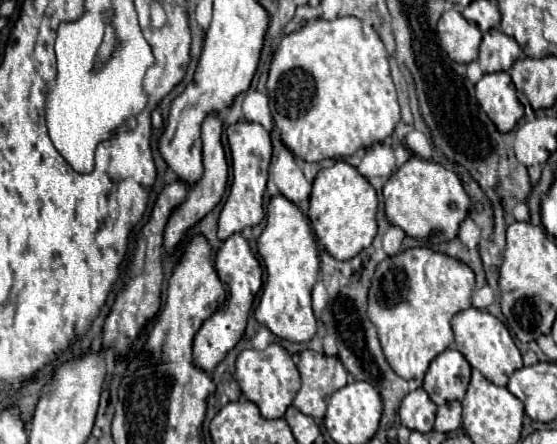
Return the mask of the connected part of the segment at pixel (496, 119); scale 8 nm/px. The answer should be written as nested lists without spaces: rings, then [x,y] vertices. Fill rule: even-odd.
[[[485,73],[475,85],[475,97],[501,133],[511,131],[523,117],[523,105],[517,101],[509,73]]]

